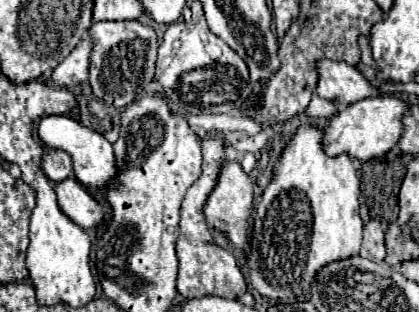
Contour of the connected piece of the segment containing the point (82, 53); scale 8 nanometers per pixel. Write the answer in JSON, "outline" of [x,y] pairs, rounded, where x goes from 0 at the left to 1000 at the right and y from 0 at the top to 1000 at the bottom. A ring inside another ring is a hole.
{"outline":[[[200,122],[124,231],[124,256],[143,282],[181,282],[210,256],[210,186],[220,160],[220,128]]]}

